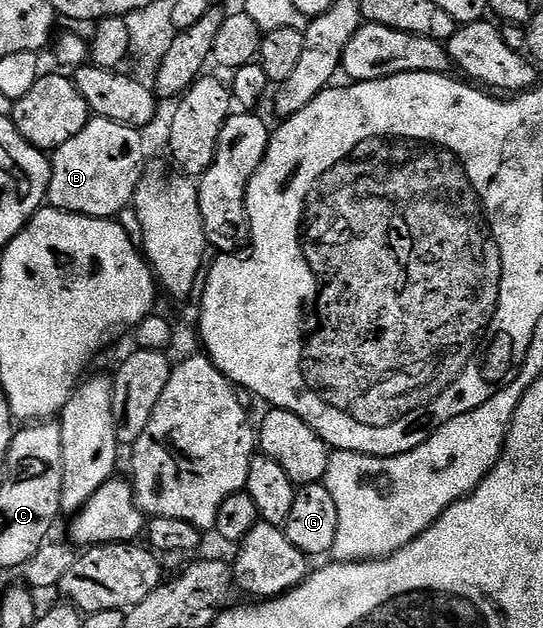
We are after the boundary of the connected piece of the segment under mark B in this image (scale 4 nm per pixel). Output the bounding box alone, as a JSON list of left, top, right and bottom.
[47,118,144,219]

